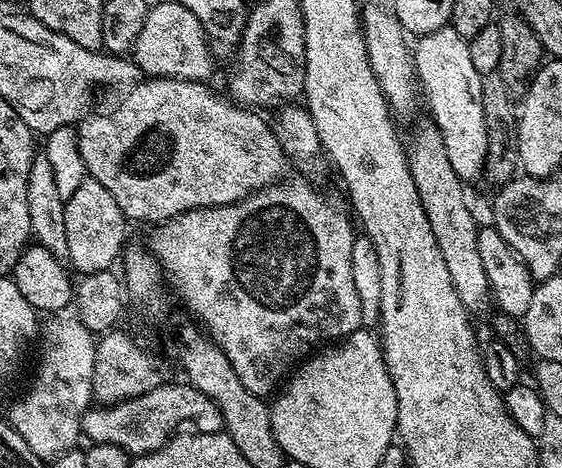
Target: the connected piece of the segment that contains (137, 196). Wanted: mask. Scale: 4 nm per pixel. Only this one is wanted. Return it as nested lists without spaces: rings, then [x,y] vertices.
[[[155,77],[145,78],[136,84],[127,92],[128,95],[113,111],[108,111],[105,115],[89,114],[80,120],[78,124],[78,147],[82,153],[82,159],[86,165],[89,176],[98,181],[98,185],[104,186],[118,201],[118,209],[122,209],[125,220],[133,221],[137,219],[140,223],[152,223],[159,225],[165,223],[167,219],[178,217],[187,211],[193,211],[199,207],[221,207],[237,203],[239,199],[245,199],[248,195],[253,195],[255,191],[260,191],[263,187],[269,187],[270,184],[277,182],[286,167],[286,156],[278,137],[272,132],[269,120],[263,119],[263,114],[247,107],[238,107],[232,102],[231,98],[223,94],[215,95],[214,92],[208,91],[207,82],[195,83],[185,79],[157,79]]]

